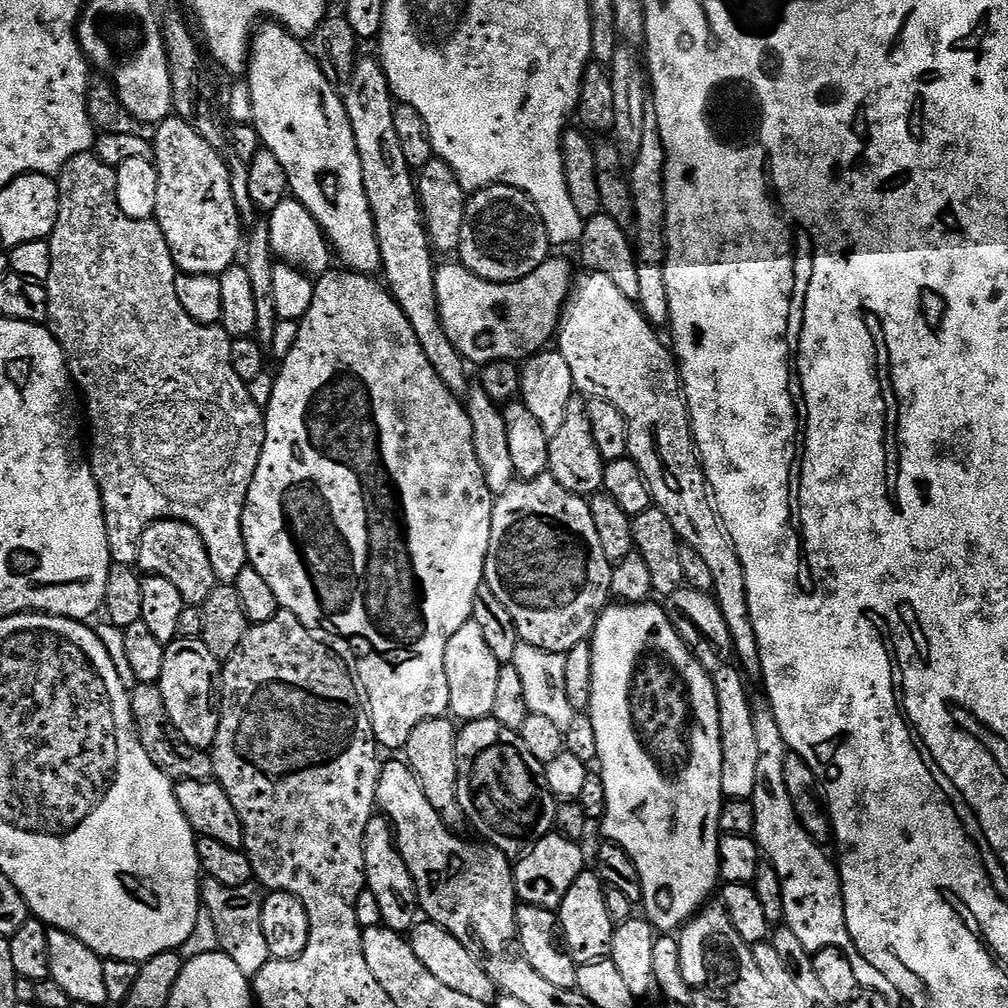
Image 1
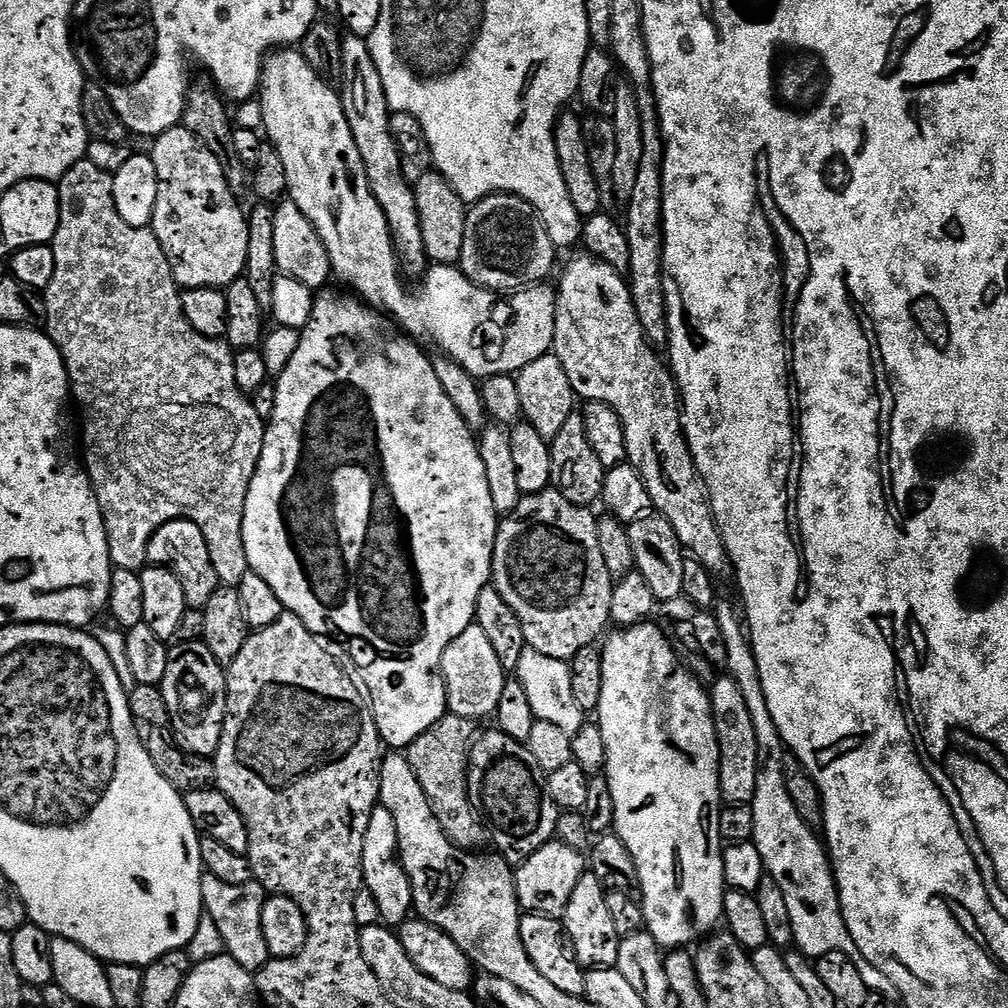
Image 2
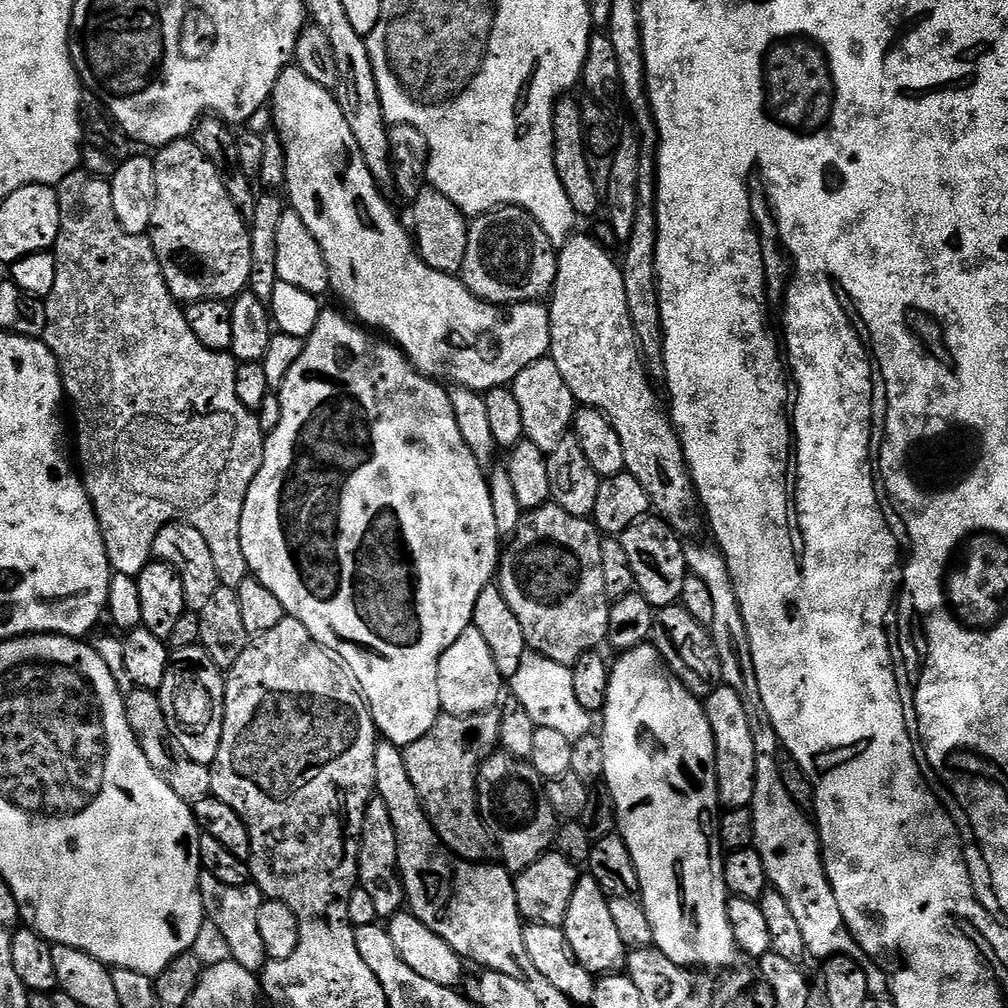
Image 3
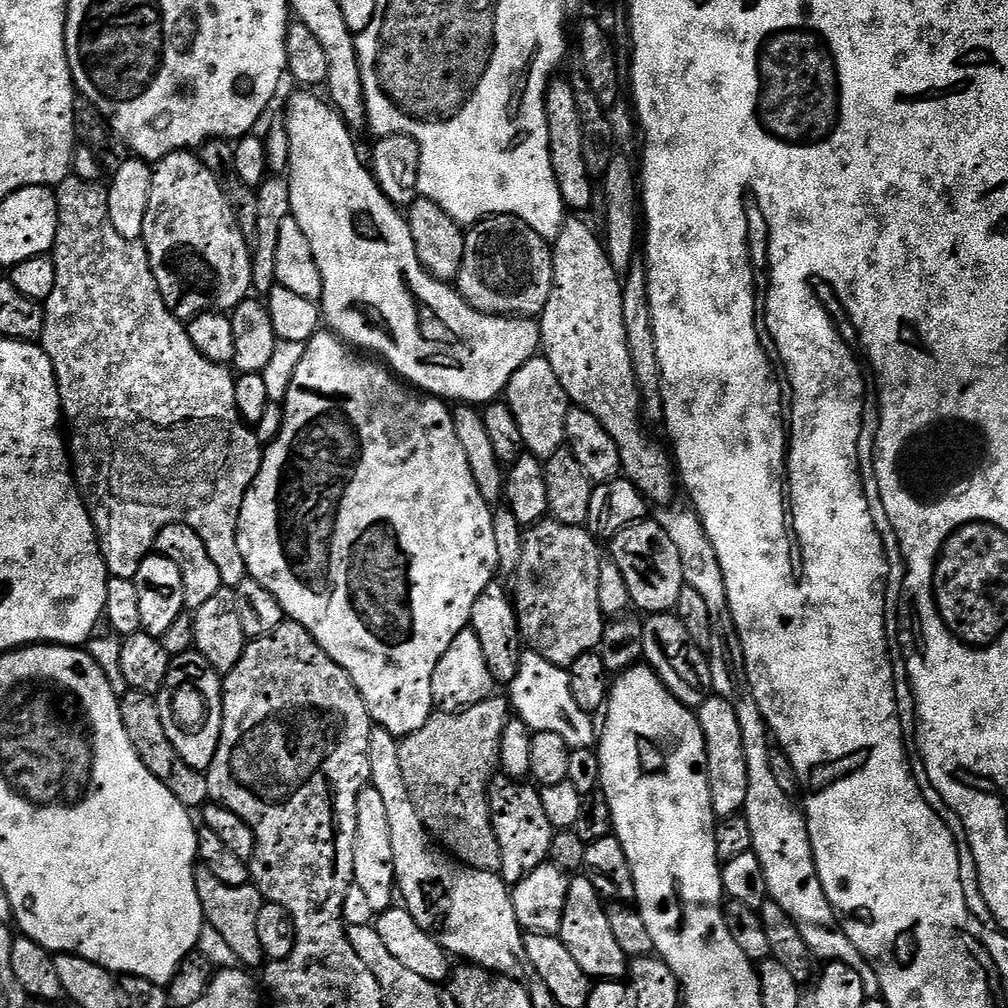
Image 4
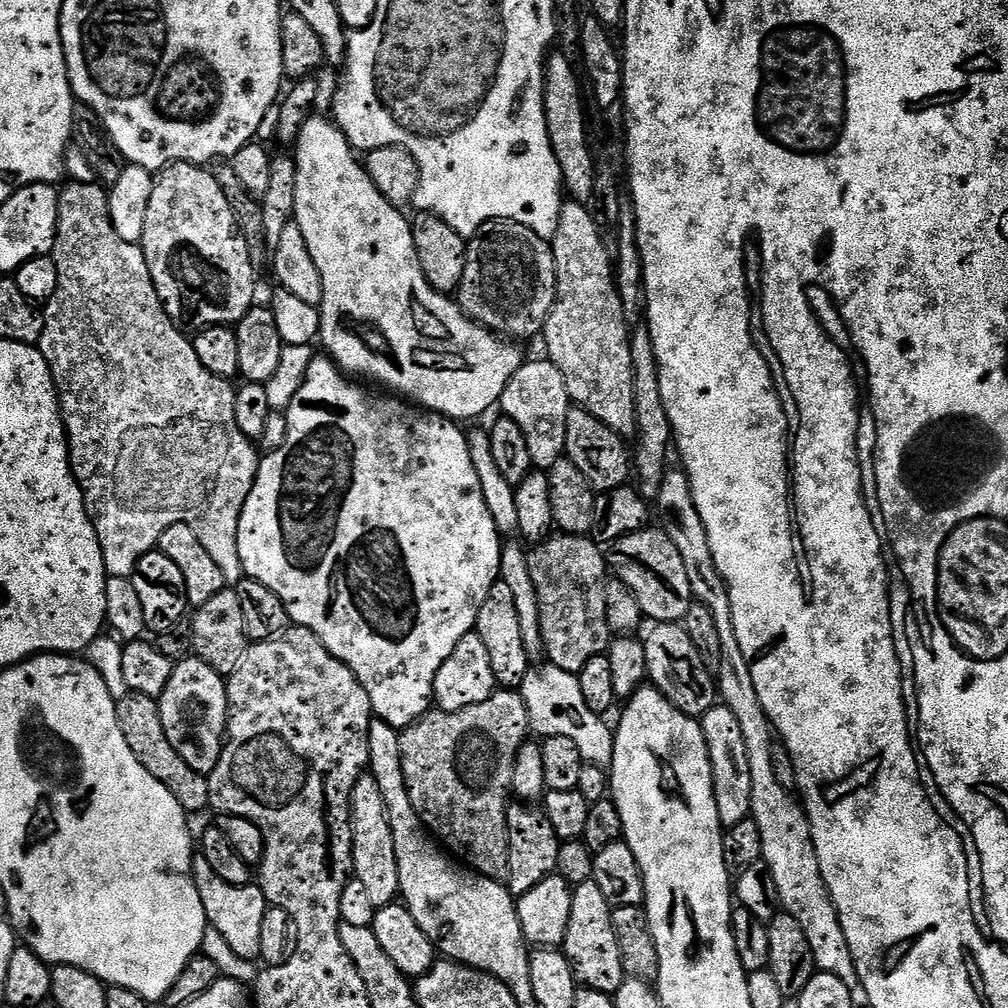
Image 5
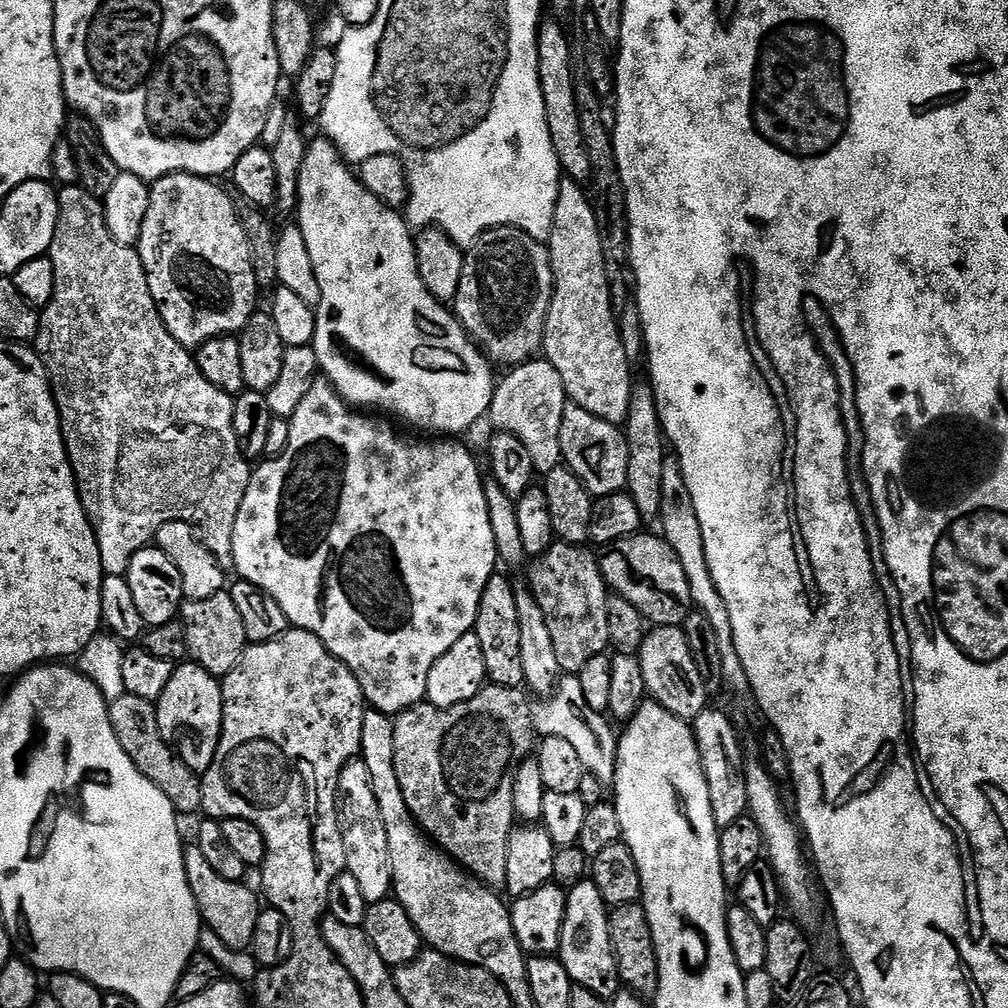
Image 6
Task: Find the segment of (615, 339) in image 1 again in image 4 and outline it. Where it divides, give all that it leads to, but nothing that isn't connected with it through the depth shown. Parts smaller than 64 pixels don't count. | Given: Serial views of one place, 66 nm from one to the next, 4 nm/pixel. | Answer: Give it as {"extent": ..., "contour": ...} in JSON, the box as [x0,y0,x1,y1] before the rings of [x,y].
{"extent":[538,218,678,505],"contour":[[[584,218],[565,219],[551,250],[554,270],[552,293],[538,317],[543,359],[548,360],[550,366],[554,366],[554,374],[558,374],[558,382],[562,382],[562,390],[568,395],[569,401],[594,414],[602,422],[606,434],[614,438],[620,455],[620,467],[626,479],[638,486],[638,490],[648,497],[653,505],[671,505],[675,501],[672,499],[676,496],[676,488],[678,492],[678,469],[669,449],[665,445],[664,449],[662,445],[655,444],[644,433],[646,424],[642,419],[640,391],[634,378],[634,366],[630,362],[626,322],[622,316],[621,277],[617,276],[614,266],[610,266],[608,252],[604,249],[597,229],[595,232]]]}

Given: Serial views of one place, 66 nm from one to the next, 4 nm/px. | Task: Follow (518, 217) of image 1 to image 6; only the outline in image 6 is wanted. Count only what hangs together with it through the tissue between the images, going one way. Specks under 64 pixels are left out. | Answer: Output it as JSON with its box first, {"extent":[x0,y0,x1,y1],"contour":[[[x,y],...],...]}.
{"extent":[454,228,552,365],"contour":[[[487,228],[467,249],[454,315],[493,365],[524,364],[541,351],[552,285],[552,259],[541,241],[520,228]]]}

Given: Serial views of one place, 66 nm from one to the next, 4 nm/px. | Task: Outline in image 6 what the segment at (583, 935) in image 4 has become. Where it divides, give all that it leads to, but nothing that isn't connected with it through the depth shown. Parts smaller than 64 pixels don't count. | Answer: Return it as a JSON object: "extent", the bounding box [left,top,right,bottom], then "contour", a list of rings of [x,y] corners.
{"extent":[558,878,622,1001],"contour":[[[590,878],[580,884],[571,885],[567,893],[558,959],[566,966],[575,987],[585,988],[603,1000],[611,1001],[621,991],[622,985],[610,938],[610,906]]]}

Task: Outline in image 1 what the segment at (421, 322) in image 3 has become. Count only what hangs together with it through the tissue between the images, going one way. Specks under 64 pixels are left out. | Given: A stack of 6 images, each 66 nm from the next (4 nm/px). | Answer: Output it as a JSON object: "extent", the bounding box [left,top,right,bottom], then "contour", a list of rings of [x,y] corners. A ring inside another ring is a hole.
{"extent":[246,22,573,366],"contour":[[[264,22],[255,29],[250,41],[250,55],[246,69],[246,83],[253,98],[253,118],[260,142],[282,162],[291,195],[314,214],[318,226],[328,238],[345,269],[376,274],[381,271],[380,250],[370,202],[362,182],[362,162],[354,142],[354,130],[344,109],[344,102],[337,85],[326,82],[326,74],[318,66],[311,51],[299,39],[277,22]],[[556,254],[549,255],[534,274],[509,284],[478,278],[459,262],[441,263],[436,269],[440,320],[450,342],[469,365],[483,366],[495,360],[520,362],[535,356],[551,336],[553,339],[573,280],[571,262]]]}

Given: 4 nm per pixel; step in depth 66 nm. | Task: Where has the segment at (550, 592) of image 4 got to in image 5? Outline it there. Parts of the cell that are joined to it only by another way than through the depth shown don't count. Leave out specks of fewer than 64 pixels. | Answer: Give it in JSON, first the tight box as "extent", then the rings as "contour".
{"extent":[528,534,610,674],"contour":[[[552,534],[547,538],[539,541],[535,545],[536,549],[528,552],[528,565],[530,566],[530,579],[534,582],[534,590],[538,596],[538,610],[540,611],[540,630],[542,632],[542,642],[544,643],[544,652],[547,659],[556,667],[566,670],[567,672],[575,672],[577,674],[582,670],[582,666],[595,656],[605,655],[608,651],[610,643],[610,633],[608,631],[608,623],[606,622],[606,594],[604,586],[610,576],[608,564],[604,561],[604,553],[601,545],[588,536],[566,536],[563,534]]]}

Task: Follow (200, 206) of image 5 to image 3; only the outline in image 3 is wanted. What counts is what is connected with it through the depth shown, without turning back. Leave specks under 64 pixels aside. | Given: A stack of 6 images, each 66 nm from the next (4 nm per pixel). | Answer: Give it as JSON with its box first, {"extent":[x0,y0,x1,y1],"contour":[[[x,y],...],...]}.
{"extent":[150,139,250,305],"contour":[[[191,139],[175,140],[155,153],[156,201],[152,211],[150,239],[170,294],[181,305],[203,300],[231,302],[248,288],[250,278],[250,234],[245,217],[230,202],[220,171],[198,150]]]}

